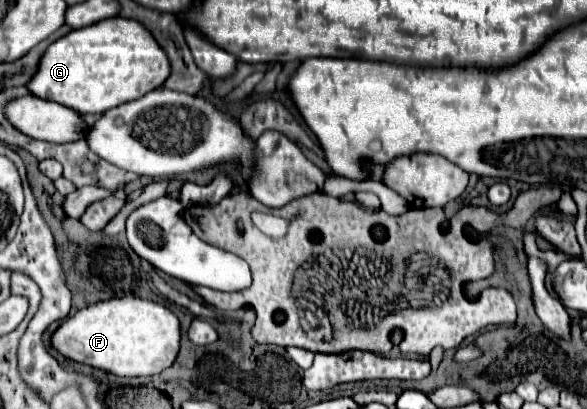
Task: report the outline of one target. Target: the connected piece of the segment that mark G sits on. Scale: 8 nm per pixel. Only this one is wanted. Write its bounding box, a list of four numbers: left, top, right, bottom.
[27,16,169,114]

